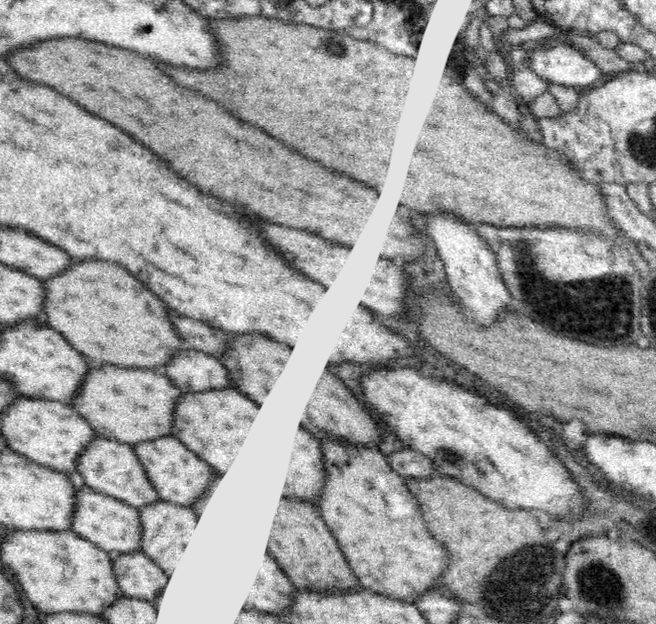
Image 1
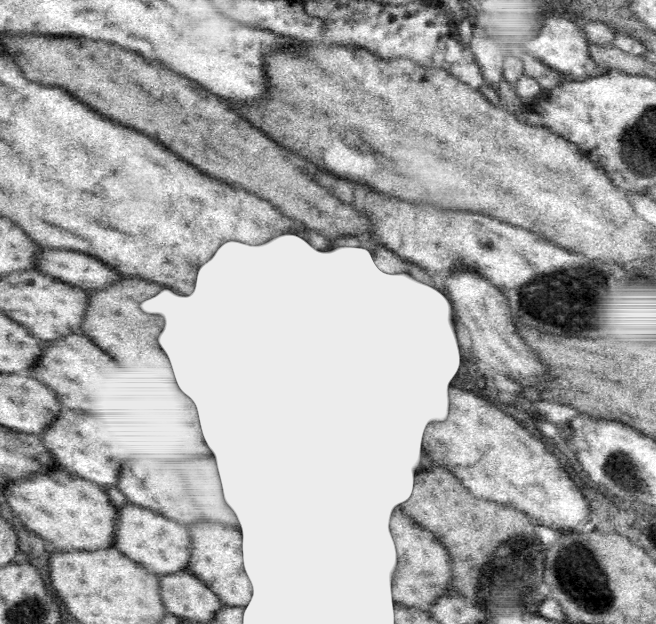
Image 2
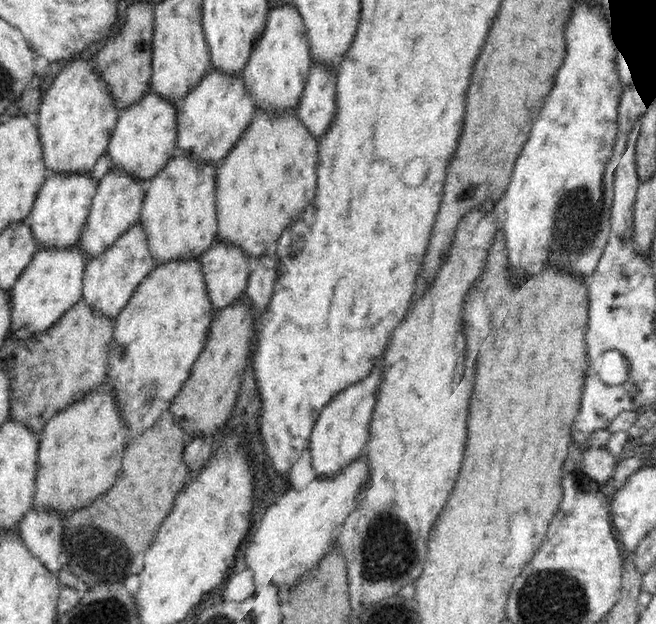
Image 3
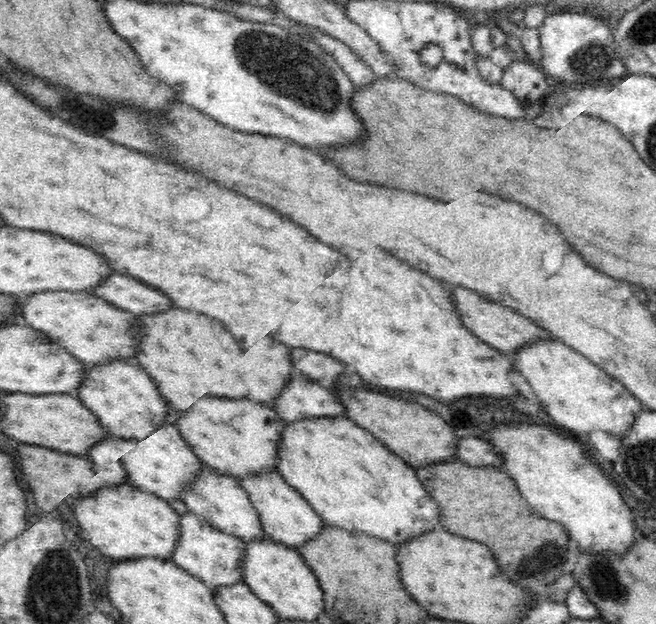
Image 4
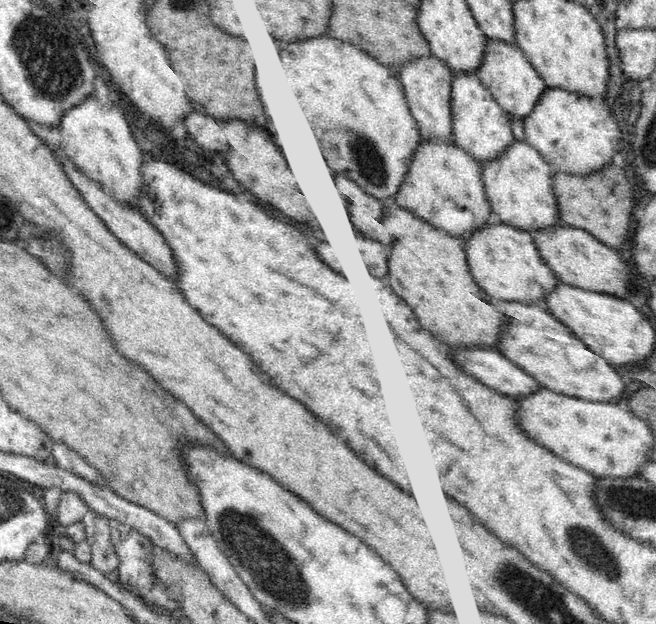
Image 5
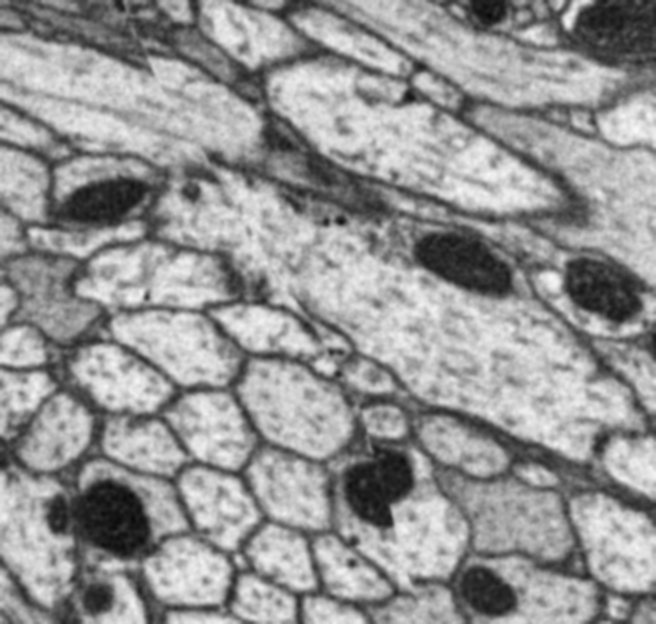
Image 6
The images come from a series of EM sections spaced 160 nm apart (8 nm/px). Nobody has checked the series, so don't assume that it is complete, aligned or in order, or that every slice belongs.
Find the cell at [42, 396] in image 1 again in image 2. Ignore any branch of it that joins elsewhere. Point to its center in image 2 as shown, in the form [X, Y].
[87, 379]

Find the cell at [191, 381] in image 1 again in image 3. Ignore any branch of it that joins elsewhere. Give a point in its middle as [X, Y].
[225, 274]

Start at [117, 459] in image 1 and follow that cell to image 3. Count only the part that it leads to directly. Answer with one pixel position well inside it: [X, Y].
[116, 206]

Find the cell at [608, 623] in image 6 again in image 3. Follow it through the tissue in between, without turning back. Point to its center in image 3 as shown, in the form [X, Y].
[40, 533]

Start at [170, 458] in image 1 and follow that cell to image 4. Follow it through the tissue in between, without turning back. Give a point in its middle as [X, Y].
[288, 517]

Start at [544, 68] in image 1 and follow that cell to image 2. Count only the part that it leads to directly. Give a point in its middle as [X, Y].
[562, 43]

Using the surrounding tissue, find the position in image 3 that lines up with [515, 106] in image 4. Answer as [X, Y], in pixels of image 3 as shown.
[580, 463]

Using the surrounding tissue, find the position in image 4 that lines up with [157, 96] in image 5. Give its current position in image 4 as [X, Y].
[565, 476]

